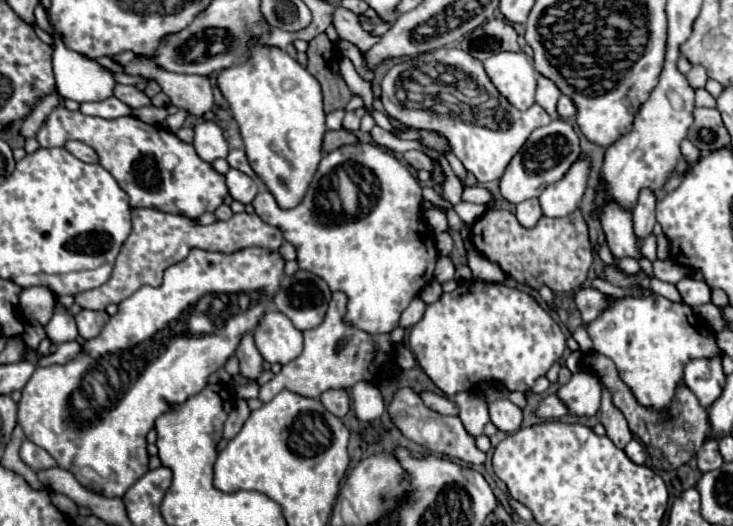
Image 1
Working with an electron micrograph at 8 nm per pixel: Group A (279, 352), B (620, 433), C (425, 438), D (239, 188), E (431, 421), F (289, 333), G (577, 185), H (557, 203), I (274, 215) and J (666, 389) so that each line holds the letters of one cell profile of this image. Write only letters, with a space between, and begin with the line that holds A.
A F
B
C E
D
G H
I
J

